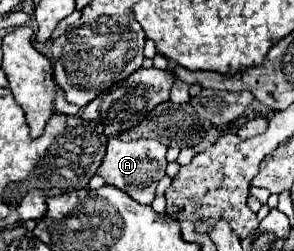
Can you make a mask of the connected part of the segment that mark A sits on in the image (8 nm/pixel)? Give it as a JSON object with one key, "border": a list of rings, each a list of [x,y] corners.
{"border":[[[110,138],[106,144],[106,156],[96,170],[98,176],[106,180],[106,184],[116,186],[118,190],[126,192],[138,204],[152,204],[156,184],[164,178],[166,170],[166,148],[158,140],[134,140],[124,142],[118,138]]]}

